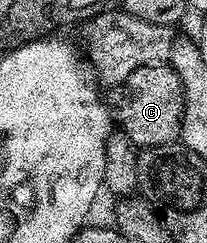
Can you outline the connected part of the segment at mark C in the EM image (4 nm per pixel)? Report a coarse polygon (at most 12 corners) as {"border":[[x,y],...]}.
{"border":[[167,64],[122,85],[121,131],[136,149],[176,143],[183,87]]}

